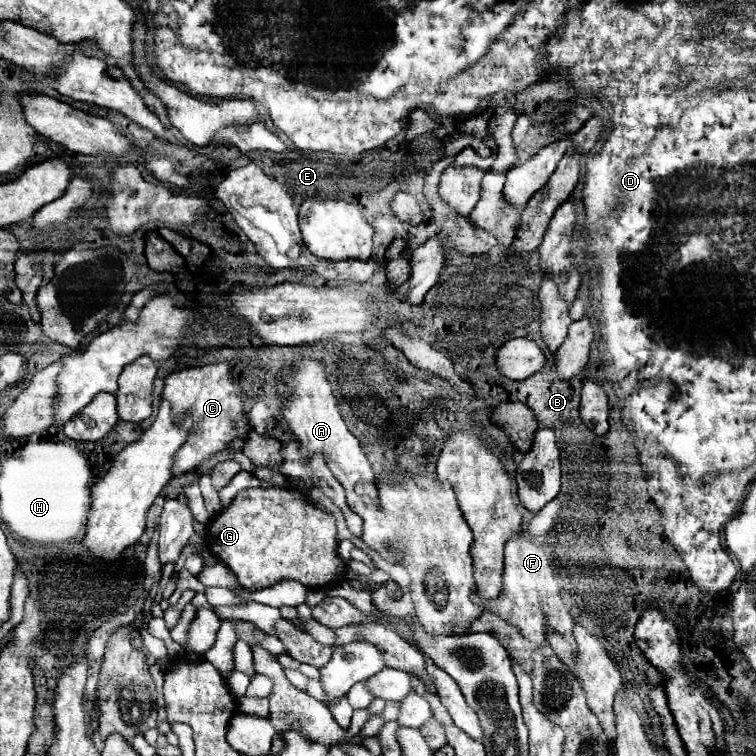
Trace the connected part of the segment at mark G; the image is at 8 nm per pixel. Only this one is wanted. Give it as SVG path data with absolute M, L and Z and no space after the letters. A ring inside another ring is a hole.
M249 488L249 490L243 490L243 492L239 492L235 496L235 500L231 502L229 508L225 508L219 516L215 516L209 522L209 530L207 532L209 532L209 550L211 550L211 554L217 556L225 566L229 566L237 574L237 578L239 578L239 582L241 582L241 586L245 590L261 590L261 588L267 588L267 586L279 582L279 580L297 580L297 582L301 582L307 588L325 588L331 582L333 584L341 582L341 578L343 578L343 574L347 570L347 566L343 564L343 560L337 556L337 528L335 528L335 518L331 514L327 514L327 512L311 506L307 502L305 494L301 494L295 488Z

